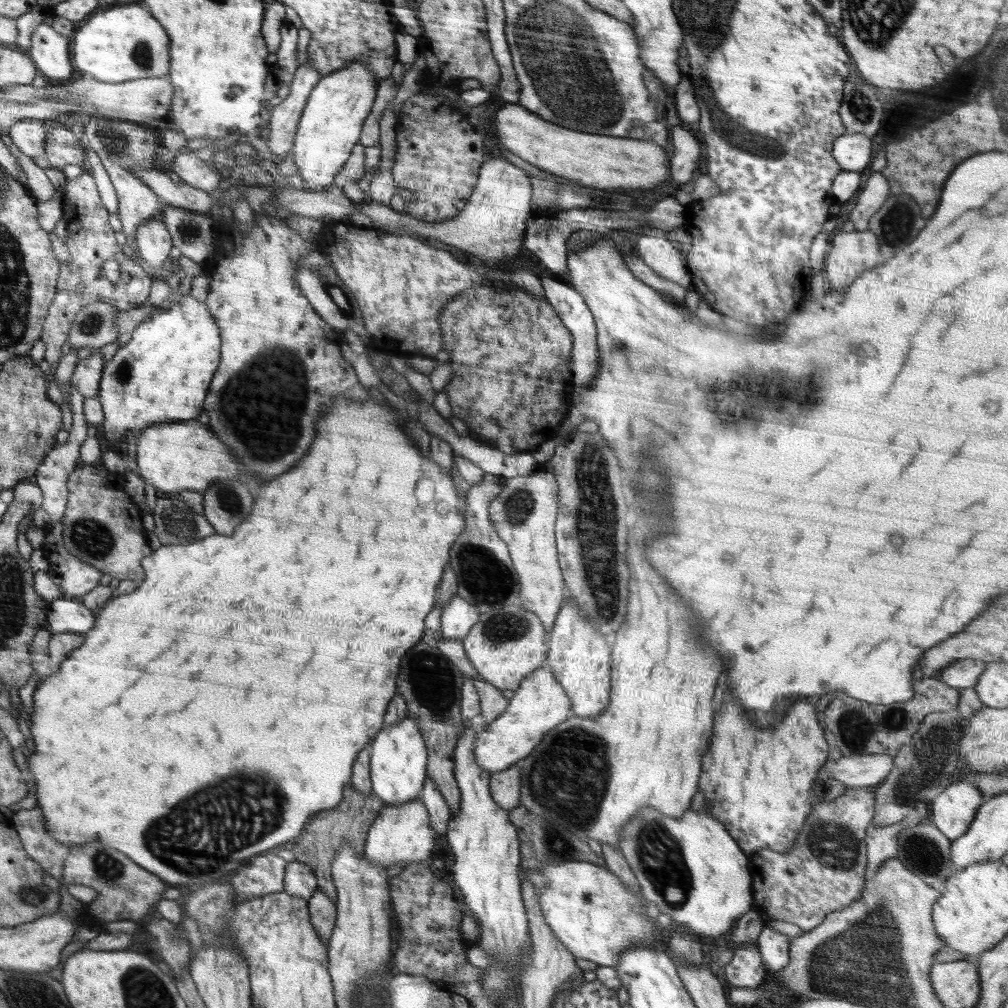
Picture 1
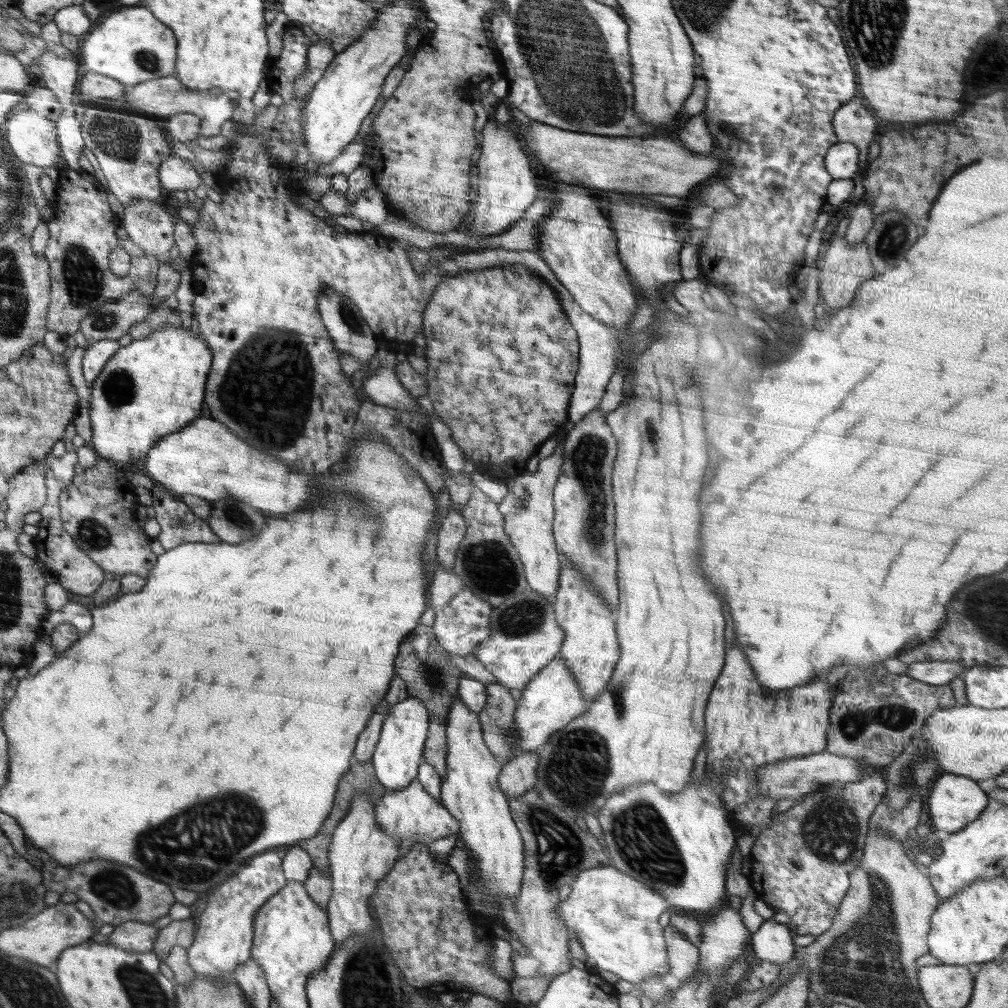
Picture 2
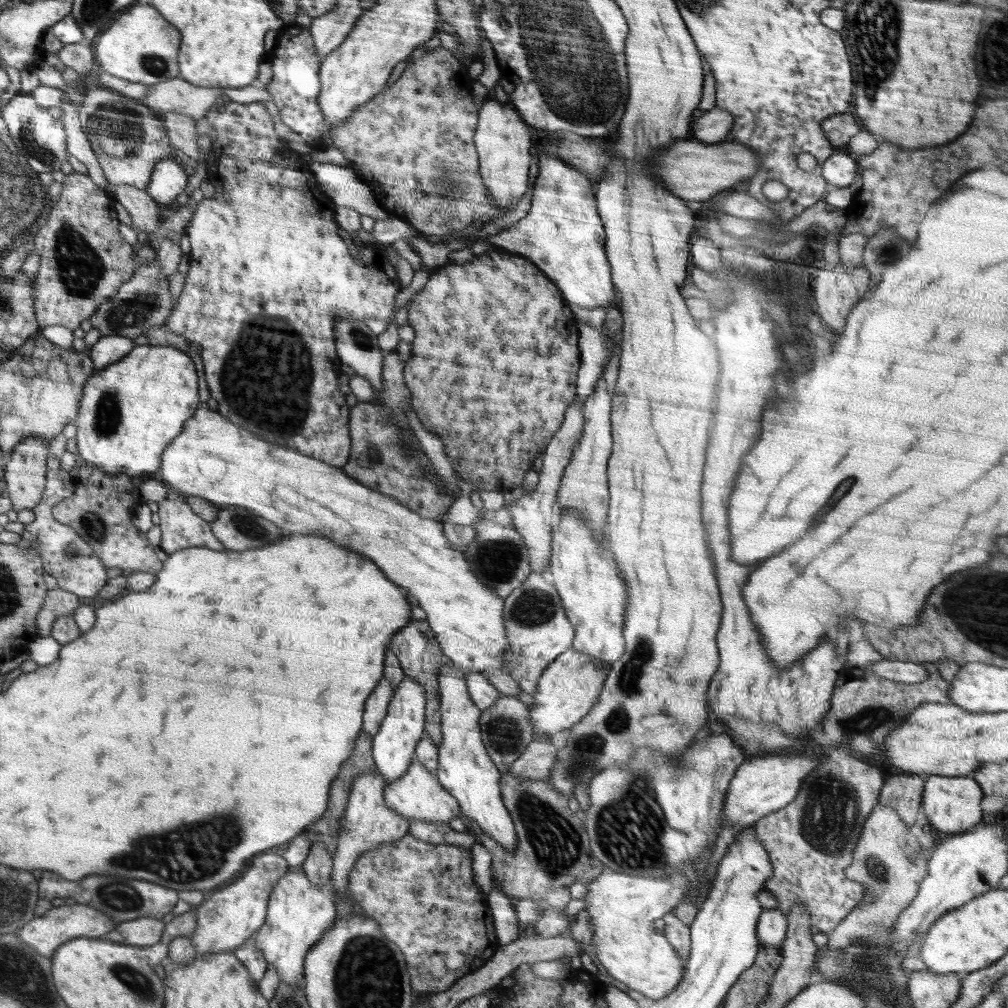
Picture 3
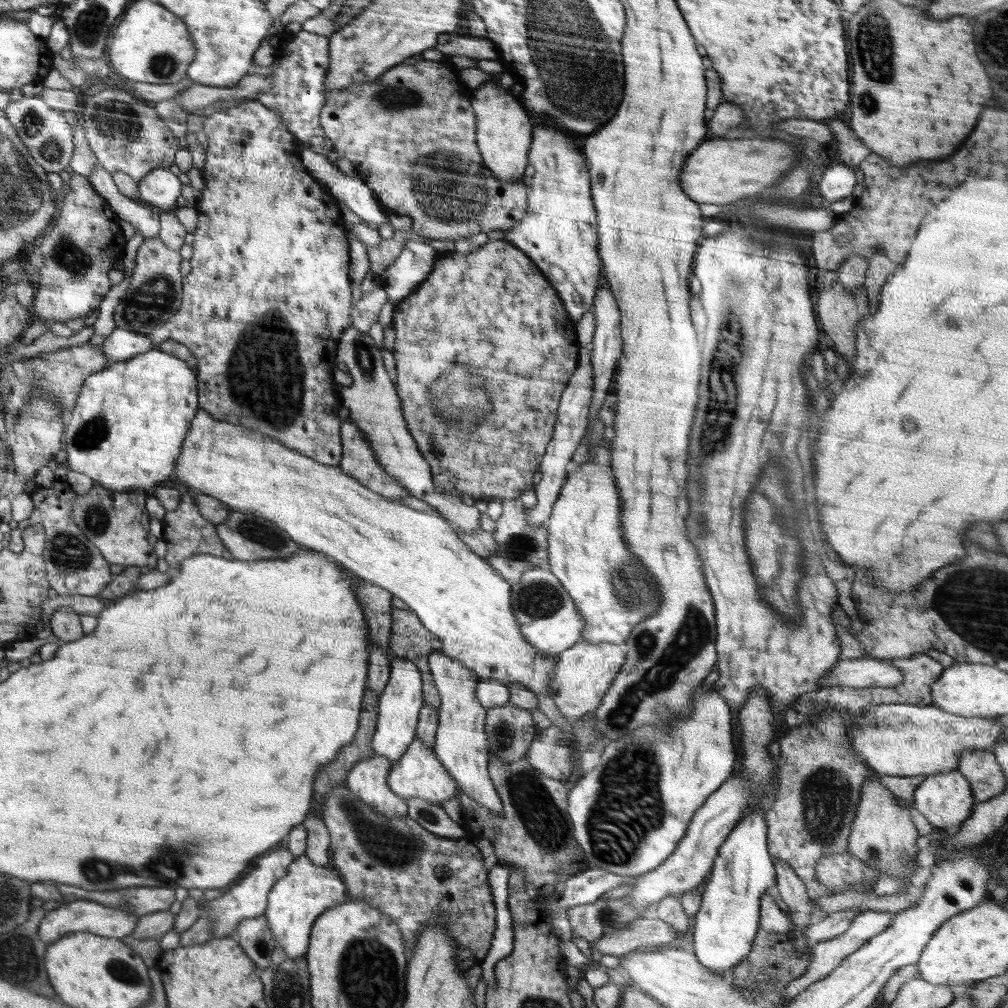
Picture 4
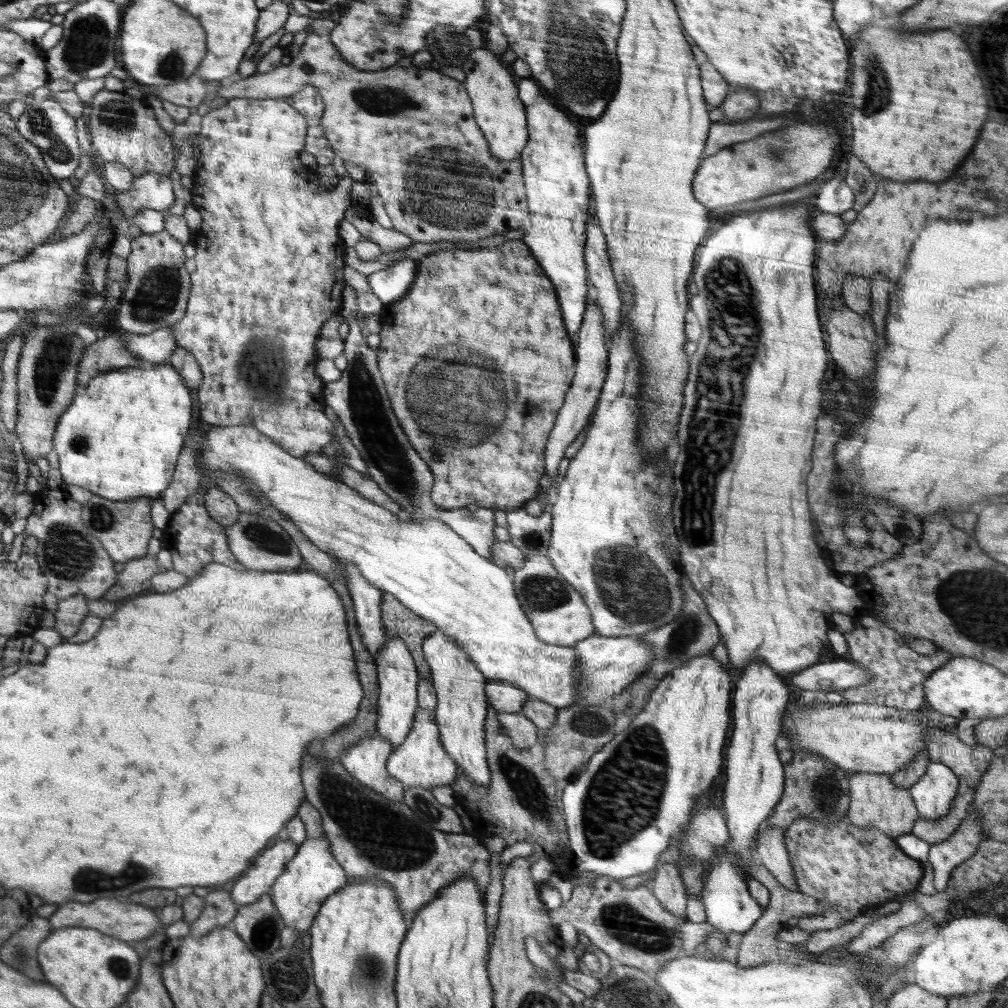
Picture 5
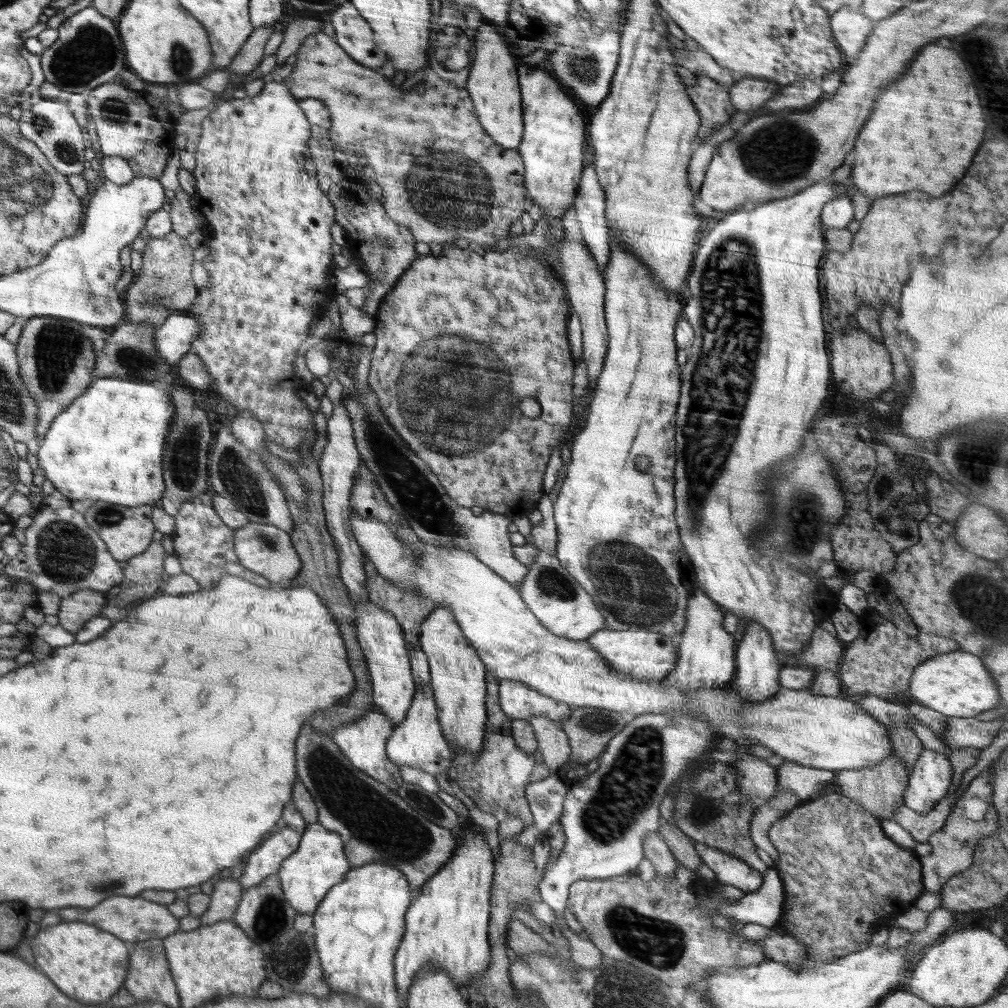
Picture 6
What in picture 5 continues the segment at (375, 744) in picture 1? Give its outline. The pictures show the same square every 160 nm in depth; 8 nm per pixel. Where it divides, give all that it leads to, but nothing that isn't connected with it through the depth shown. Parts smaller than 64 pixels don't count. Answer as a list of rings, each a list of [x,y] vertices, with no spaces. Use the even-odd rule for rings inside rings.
[[[387,638],[382,650],[378,650],[375,666],[379,686],[377,732],[396,748],[405,741],[407,732],[410,732],[413,725],[415,712],[419,708],[417,684],[420,678],[416,662],[400,638]]]

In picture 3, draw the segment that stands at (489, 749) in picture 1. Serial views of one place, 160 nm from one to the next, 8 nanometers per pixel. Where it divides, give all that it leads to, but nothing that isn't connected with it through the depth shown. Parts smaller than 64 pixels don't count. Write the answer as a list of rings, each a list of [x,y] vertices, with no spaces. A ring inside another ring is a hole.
[[[574,649],[562,652],[544,669],[538,679],[536,695],[532,695],[535,701],[529,709],[529,717],[533,724],[534,737],[538,737],[538,734],[552,736],[580,722],[600,697],[608,671],[604,662],[588,654],[580,654]]]

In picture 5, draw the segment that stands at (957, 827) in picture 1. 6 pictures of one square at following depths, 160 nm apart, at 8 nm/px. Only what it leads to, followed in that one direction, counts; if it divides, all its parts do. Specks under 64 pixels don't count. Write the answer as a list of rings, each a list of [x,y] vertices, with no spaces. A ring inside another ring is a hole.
[[[930,761],[926,772],[910,788],[910,796],[922,818],[948,814],[959,789],[958,777],[940,761]]]

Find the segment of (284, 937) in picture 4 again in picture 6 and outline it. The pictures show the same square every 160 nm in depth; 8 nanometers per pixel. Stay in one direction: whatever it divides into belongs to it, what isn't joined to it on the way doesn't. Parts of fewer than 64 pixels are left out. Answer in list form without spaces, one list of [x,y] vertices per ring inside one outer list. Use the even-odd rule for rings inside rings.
[[[317,822],[307,825],[300,842],[300,848],[285,858],[284,864],[277,872],[282,890],[290,902],[290,906],[299,914],[313,914],[320,901],[329,890],[336,886],[351,869],[343,850],[344,841],[335,831],[320,826]]]

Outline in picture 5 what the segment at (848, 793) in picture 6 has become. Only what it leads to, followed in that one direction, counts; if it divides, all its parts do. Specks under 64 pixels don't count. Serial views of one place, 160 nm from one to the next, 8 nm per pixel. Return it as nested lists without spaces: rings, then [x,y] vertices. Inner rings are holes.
[[[855,773],[849,778],[849,810],[847,816],[853,825],[859,829],[878,829],[886,836],[895,840],[901,834],[910,833],[919,817],[918,809],[915,807],[914,799],[910,796],[909,789],[896,786],[890,775],[884,773]]]

